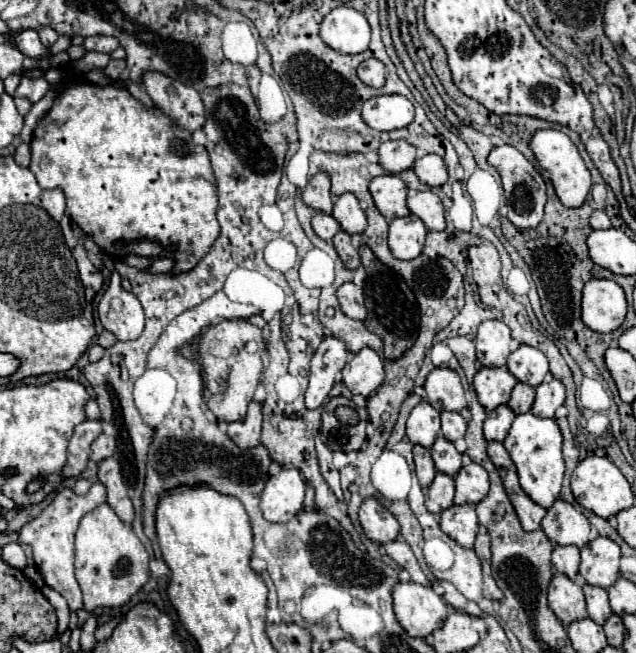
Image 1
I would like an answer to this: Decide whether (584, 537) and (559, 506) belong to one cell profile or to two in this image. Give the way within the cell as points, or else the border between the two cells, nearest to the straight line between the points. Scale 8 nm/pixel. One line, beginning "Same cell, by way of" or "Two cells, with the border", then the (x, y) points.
Same cell, by way of (568, 524)

